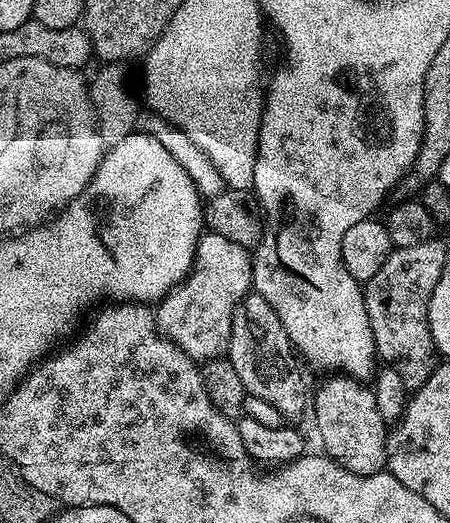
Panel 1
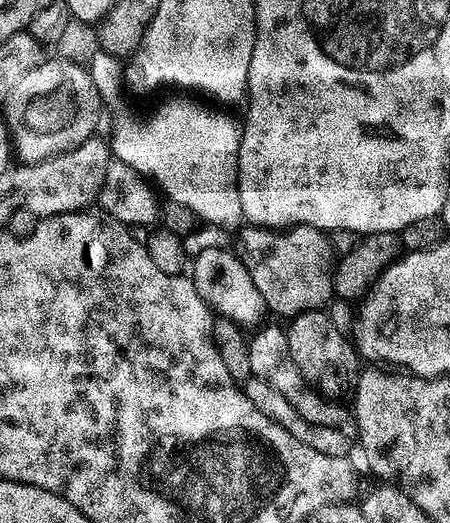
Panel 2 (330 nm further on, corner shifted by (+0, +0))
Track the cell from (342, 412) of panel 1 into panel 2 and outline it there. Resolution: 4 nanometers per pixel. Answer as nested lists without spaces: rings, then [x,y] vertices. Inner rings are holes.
[[[327,311],[303,312],[291,317],[289,324],[292,325],[287,325],[286,331],[290,358],[294,358],[294,366],[298,366],[306,382],[329,398],[351,393],[360,377],[362,360],[355,343],[333,325]]]

